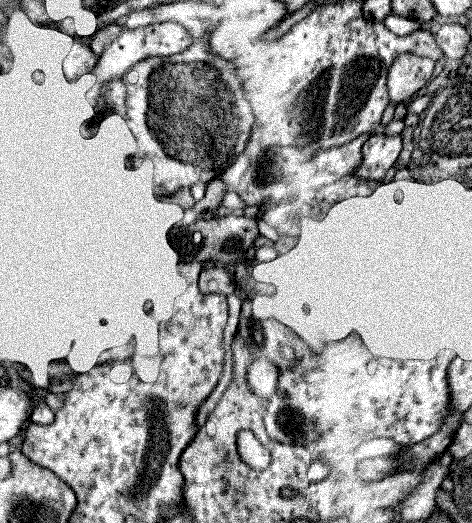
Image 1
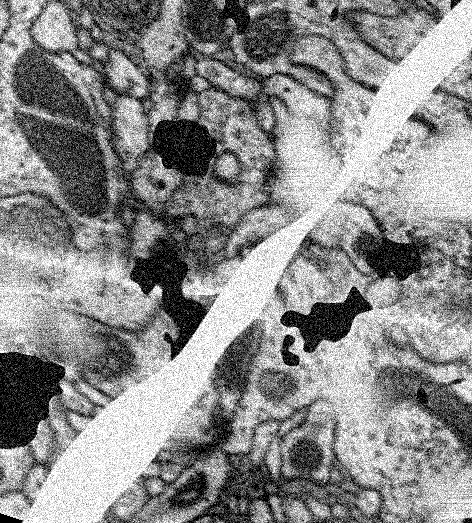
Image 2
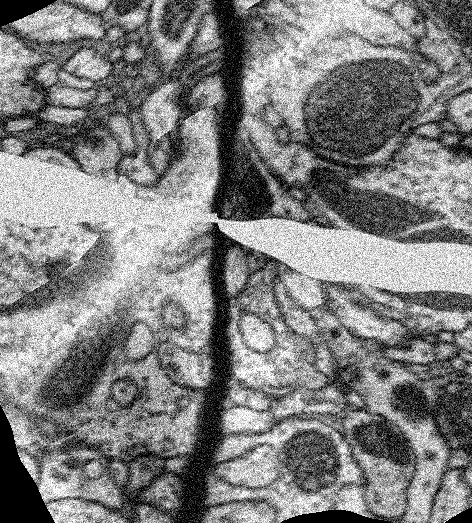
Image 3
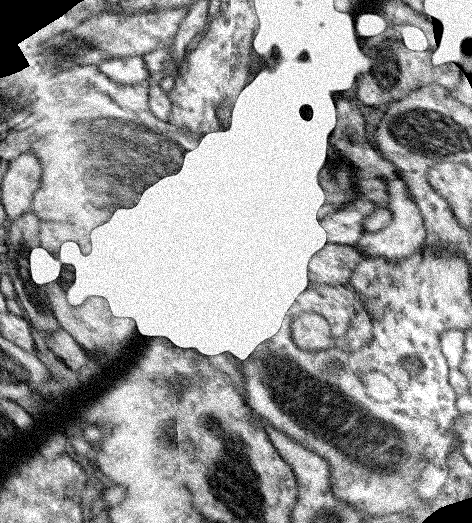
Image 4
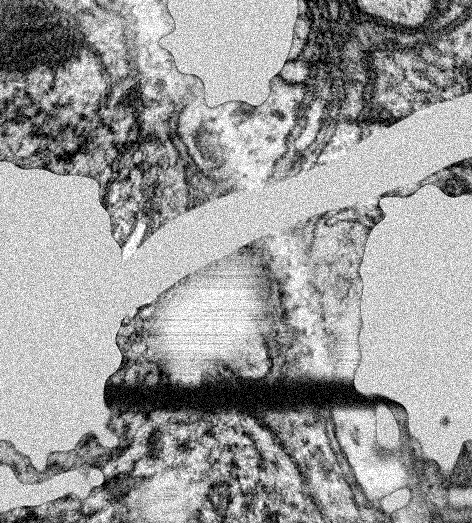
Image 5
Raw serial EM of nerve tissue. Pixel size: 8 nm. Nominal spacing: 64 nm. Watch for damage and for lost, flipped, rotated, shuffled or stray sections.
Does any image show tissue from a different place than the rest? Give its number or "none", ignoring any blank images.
5

